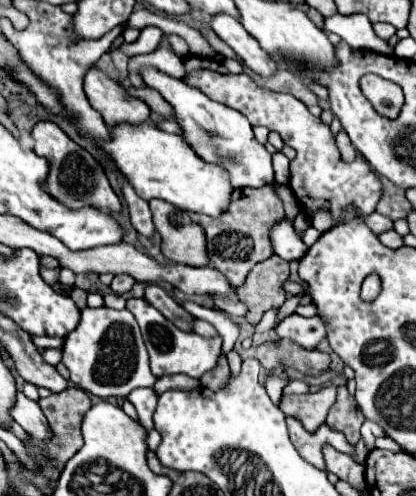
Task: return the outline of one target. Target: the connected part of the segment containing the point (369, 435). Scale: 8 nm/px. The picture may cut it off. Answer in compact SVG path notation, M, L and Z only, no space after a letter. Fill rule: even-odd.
M364 421L364 425L362 425L362 439L364 439L368 451L374 449L374 441L376 441L378 437L382 437L382 435L384 435L384 431L380 429L378 423L374 423L374 421Z

